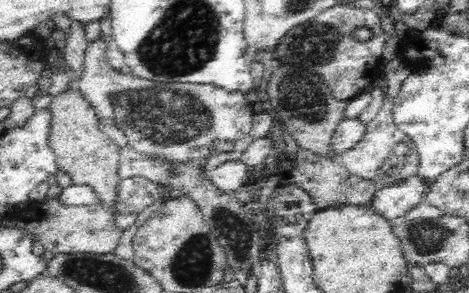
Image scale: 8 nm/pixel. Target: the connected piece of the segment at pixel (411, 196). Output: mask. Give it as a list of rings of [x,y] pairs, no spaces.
[[[420,176],[378,189],[368,203],[369,207],[384,220],[396,222],[406,216],[418,203],[424,202],[428,186],[424,186]]]

